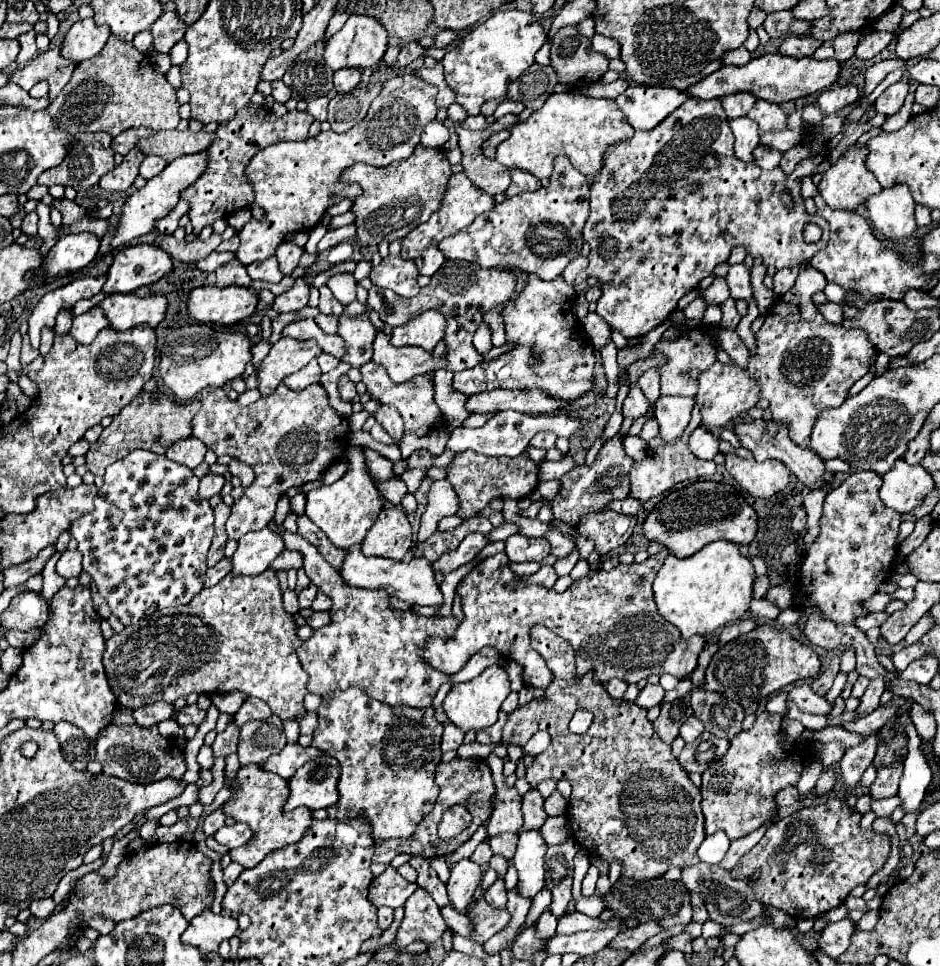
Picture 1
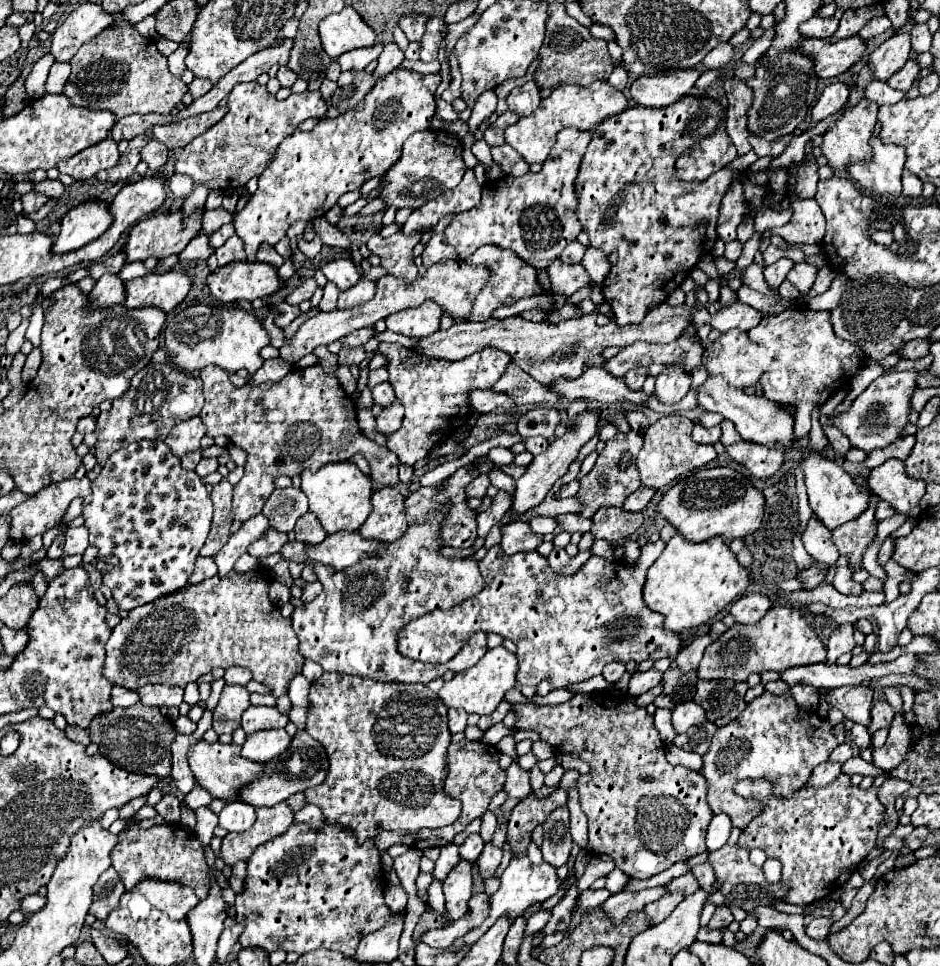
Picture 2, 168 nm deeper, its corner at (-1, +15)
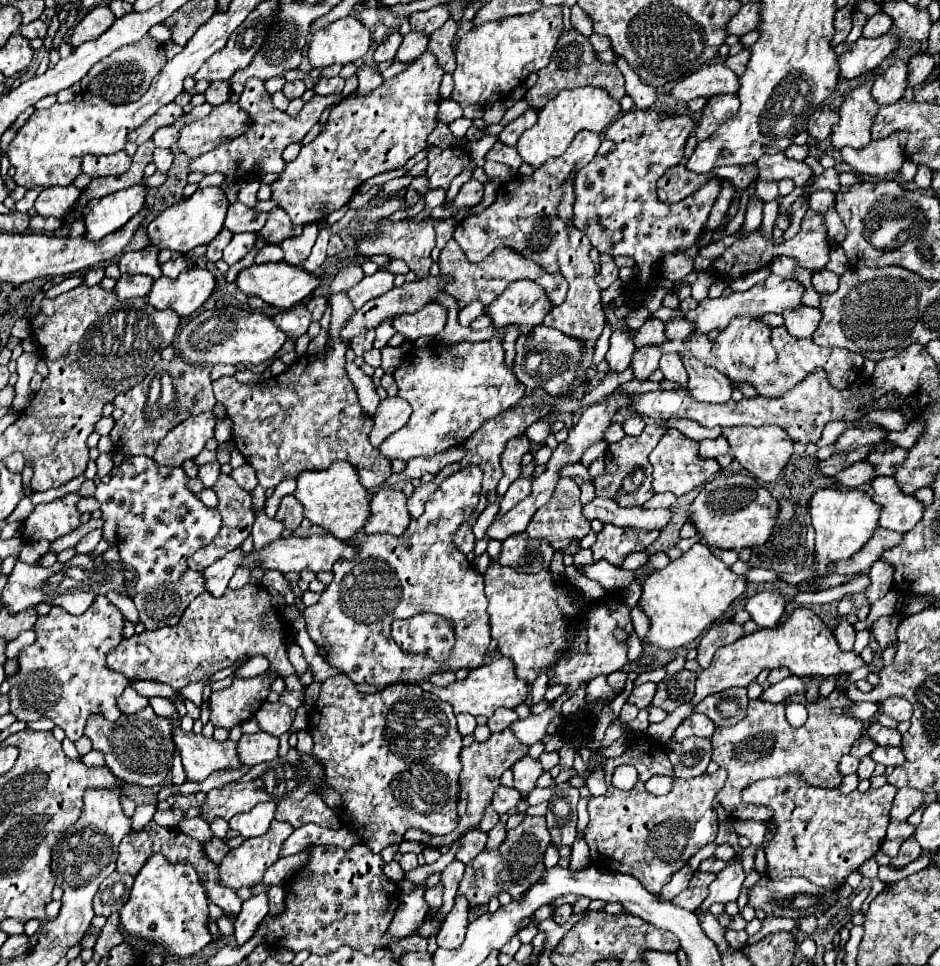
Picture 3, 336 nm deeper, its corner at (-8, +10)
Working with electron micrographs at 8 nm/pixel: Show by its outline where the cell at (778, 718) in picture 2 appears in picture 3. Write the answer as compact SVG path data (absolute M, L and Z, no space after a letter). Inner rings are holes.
M834 690L828 698L820 698L816 704L808 704L804 694L796 694L784 702L772 704L766 700L750 700L748 714L742 722L730 728L716 728L712 734L712 760L728 772L728 780L724 788L718 792L716 800L726 810L730 818L752 818L760 822L768 822L772 812L768 808L756 808L752 804L744 804L740 792L748 782L760 778L780 778L784 774L796 774L810 786L834 788L842 782L840 772L836 770L840 758L850 752L852 744L862 736L864 724L850 716L842 714L842 708L848 706L850 700ZM798 702L808 708L808 720L804 726L794 728L786 720L786 706Z

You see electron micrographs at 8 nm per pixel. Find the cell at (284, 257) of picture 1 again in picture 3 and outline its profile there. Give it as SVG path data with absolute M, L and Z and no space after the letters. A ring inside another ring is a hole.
M308 224L304 226L304 232L302 236L296 236L296 238L286 238L280 248L284 252L284 260L292 266L298 266L304 258L308 258L314 242L318 238L318 226L316 224Z

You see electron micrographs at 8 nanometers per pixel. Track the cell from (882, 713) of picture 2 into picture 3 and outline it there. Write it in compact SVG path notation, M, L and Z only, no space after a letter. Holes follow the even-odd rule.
M888 698L882 702L882 712L898 722L912 718L912 704L904 698Z

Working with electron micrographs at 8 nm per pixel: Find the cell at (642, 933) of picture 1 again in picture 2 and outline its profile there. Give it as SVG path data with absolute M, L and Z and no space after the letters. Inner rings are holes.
M671 893L671 895L665 895L665 897L661 897L659 901L649 903L649 905L645 907L645 913L647 913L647 917L651 919L651 923L657 925L657 923L665 921L665 919L671 915L671 911L673 911L683 899L685 899L683 893Z

